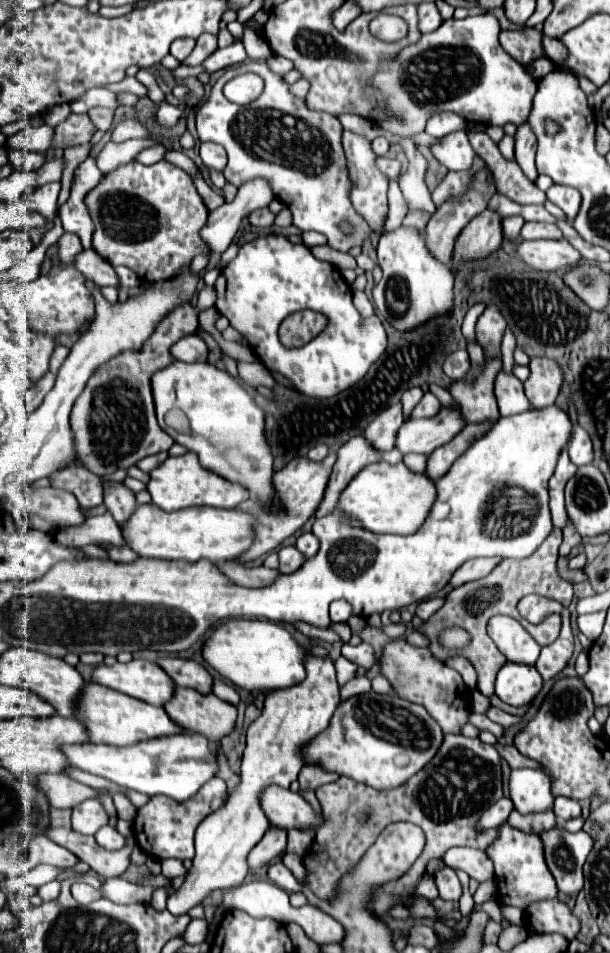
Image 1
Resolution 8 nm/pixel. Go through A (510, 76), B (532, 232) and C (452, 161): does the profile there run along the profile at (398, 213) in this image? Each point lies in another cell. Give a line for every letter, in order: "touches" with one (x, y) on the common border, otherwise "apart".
A: touches (402, 195)
B: apart
C: apart

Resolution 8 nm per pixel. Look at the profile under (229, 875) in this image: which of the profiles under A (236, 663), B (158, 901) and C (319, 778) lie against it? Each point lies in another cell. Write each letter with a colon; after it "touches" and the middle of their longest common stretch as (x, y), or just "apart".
A: touches (292, 685)
B: touches (167, 898)
C: touches (298, 772)

